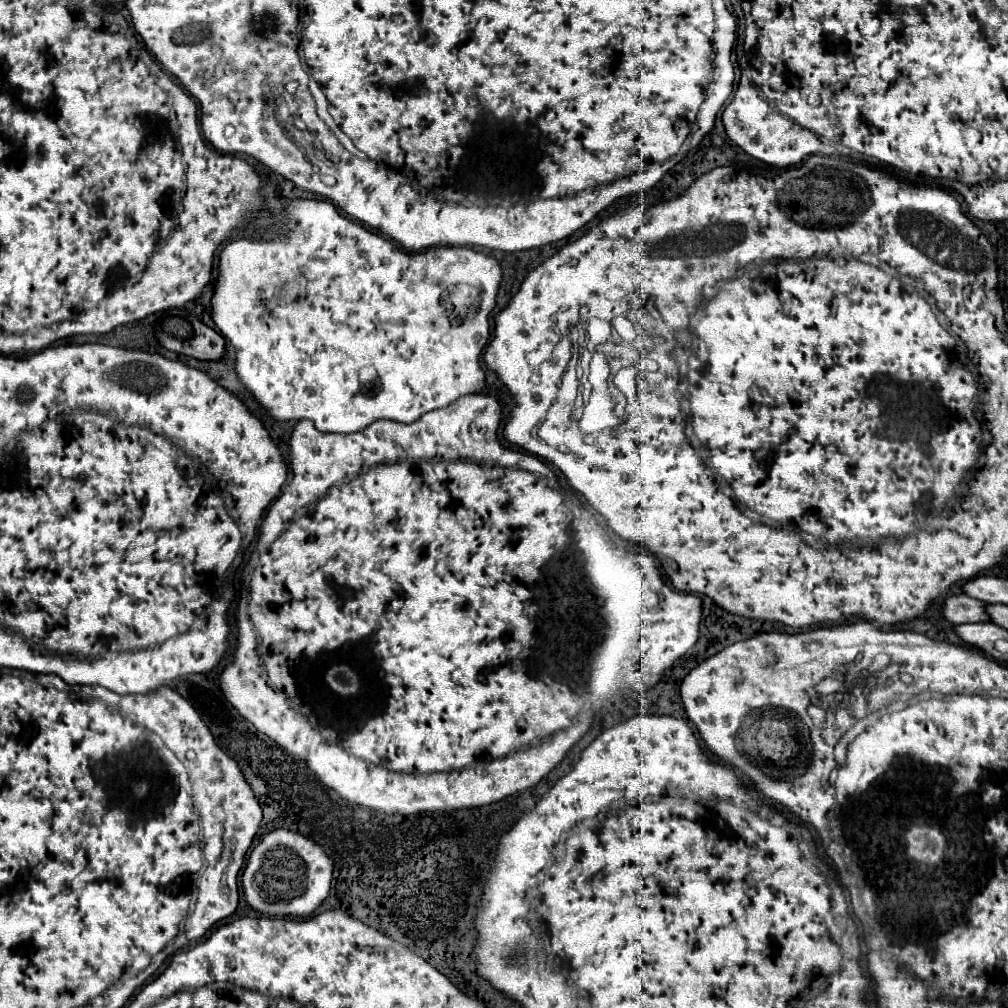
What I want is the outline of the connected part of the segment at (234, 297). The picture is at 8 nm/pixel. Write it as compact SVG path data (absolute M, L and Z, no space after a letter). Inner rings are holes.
M294 198L284 206L282 218L284 218L284 234L282 236L276 236L272 240L246 238L246 240L232 240L226 244L226 248L218 256L218 280L214 286L214 296L210 300L210 314L212 314L216 328L236 348L238 380L266 408L266 412L274 420L284 422L284 420L308 418L314 422L314 426L320 432L352 434L352 432L358 432L358 430L366 428L368 424L372 424L380 418L388 418L388 420L402 422L402 424L412 424L414 420L418 420L422 414L426 414L430 410L446 408L462 396L478 394L484 390L486 374L480 368L480 354L482 354L482 350L490 338L488 316L492 314L492 310L496 306L496 294L498 294L498 288L502 282L502 268L500 268L500 262L496 258L486 256L482 252L476 252L472 248L462 248L462 246L436 246L436 248L428 248L428 250L422 250L416 254L414 252L408 254L406 250L396 248L394 242L380 238L380 234L366 230L361 223L348 220L326 200ZM296 274L302 274L310 280L304 300L294 302L294 304L286 304L286 302L278 300L278 304L272 310L266 310L264 306L258 304L258 300L262 300L266 304L266 300L276 298L276 280L278 282L288 280L288 278L294 278ZM452 286L468 286L468 296L464 296L464 300L462 300L464 304L460 306L462 310L454 310L454 308L448 308L444 304L444 294L454 292ZM470 304L480 304L478 312Z

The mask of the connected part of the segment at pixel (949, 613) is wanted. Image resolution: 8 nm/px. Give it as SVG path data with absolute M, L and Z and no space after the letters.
M954 594L944 598L942 602L942 616L952 624L966 624L966 622L988 622L988 614L984 610L984 602L972 600L964 594Z

